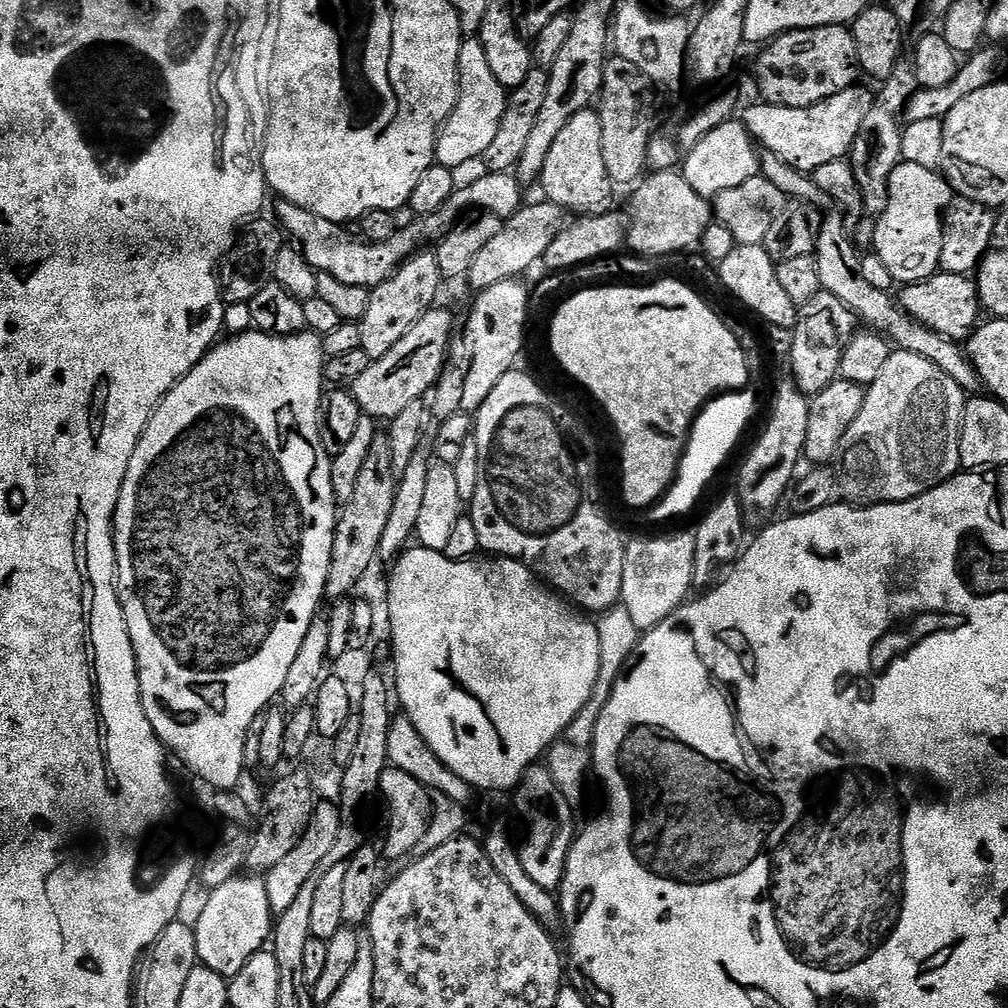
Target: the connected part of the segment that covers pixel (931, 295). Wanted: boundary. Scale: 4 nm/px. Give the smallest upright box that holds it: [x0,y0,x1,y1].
[902,270,982,342]

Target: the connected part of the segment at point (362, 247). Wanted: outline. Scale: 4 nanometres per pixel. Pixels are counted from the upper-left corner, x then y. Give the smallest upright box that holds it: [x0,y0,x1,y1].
[275,171,522,290]

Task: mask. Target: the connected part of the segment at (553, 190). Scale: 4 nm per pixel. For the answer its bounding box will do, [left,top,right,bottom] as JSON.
[538,108,614,216]

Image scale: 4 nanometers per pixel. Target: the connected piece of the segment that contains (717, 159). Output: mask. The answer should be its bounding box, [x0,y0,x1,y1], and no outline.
[682,119,760,198]

